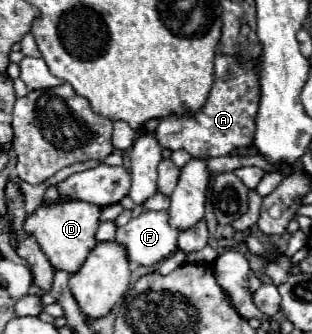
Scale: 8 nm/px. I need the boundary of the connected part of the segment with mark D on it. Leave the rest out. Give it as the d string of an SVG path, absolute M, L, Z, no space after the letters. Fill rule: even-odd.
M57 200L53 204L43 202L31 216L27 216L25 230L37 238L37 244L47 254L53 268L73 274L79 270L87 254L97 244L95 232L99 228L99 218L101 218L101 208L91 202L83 200Z

